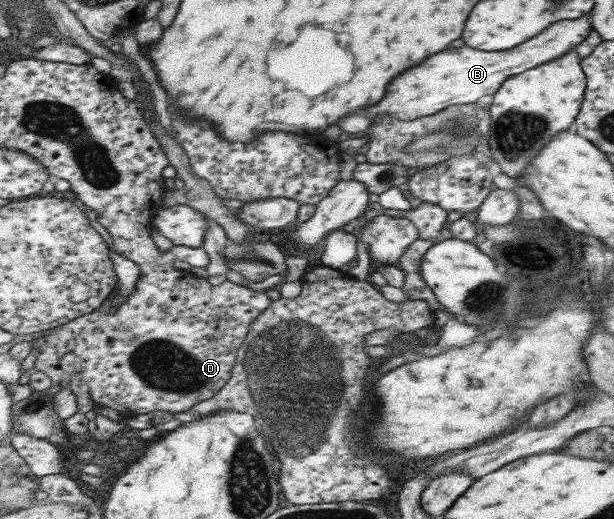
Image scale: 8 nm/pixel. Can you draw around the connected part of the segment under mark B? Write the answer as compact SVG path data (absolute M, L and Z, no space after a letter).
M585 16L559 21L551 25L547 33L541 33L539 37L519 45L519 49L507 49L503 53L487 53L471 47L447 49L443 53L437 53L423 65L409 69L409 73L397 77L397 81L391 83L391 93L387 93L387 97L379 105L373 105L367 111L371 113L373 119L389 113L401 120L417 120L435 115L454 105L475 104L481 97L497 93L511 75L525 73L527 69L535 69L571 52L571 49L575 49L591 35L591 29L594 29L591 19Z

